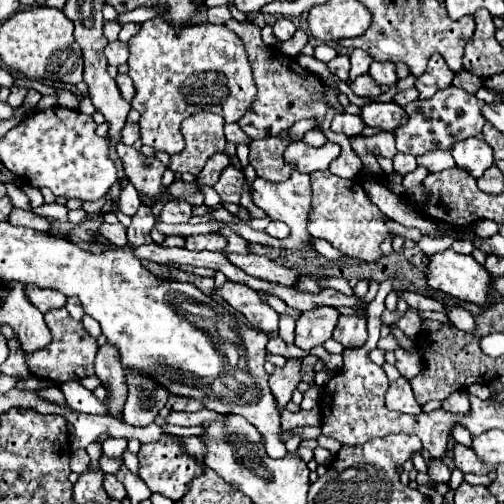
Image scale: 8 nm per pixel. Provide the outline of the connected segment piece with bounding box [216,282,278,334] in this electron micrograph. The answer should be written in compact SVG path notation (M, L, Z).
M226 282L224 286L216 288L216 294L228 302L236 312L244 314L252 328L264 332L264 334L276 334L278 332L278 312L268 306L254 290Z

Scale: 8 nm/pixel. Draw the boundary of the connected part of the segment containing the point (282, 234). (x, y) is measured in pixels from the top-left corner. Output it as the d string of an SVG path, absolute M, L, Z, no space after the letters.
M270 222L268 228L266 228L266 234L274 236L274 238L286 238L290 234L290 228L284 224L284 222Z

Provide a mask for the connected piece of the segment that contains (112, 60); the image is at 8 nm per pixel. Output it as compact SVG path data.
M120 40L108 42L108 46L104 48L104 56L110 66L120 66L128 60L128 44L124 44Z

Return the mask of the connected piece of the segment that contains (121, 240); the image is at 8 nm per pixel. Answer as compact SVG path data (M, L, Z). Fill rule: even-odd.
M116 222L116 224L102 224L100 234L106 236L116 246L124 246L128 242L126 240L126 228L120 222Z

